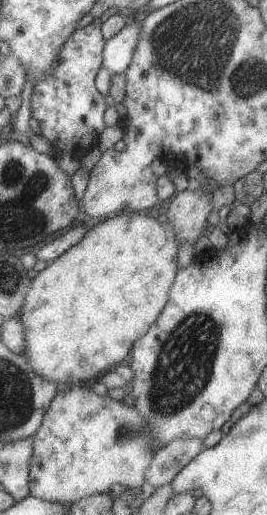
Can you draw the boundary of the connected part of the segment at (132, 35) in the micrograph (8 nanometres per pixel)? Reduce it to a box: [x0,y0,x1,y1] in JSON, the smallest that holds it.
[102,21,142,75]

